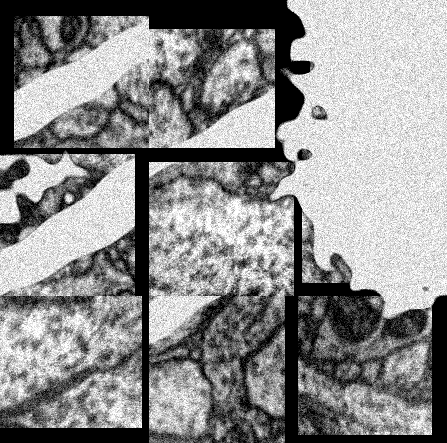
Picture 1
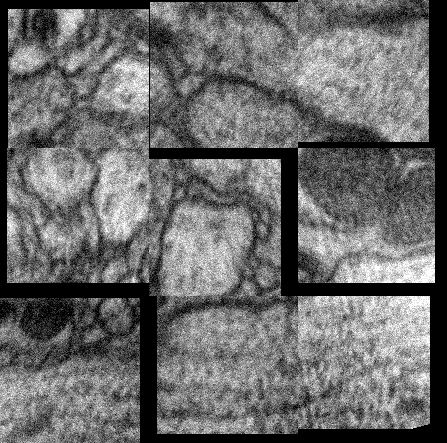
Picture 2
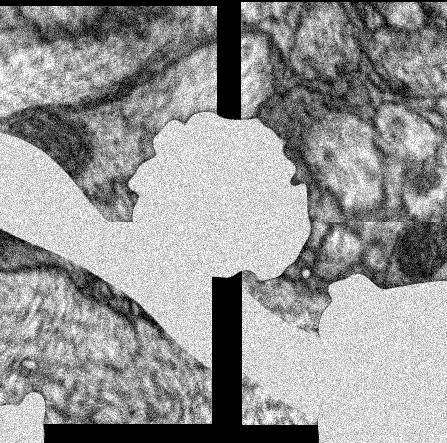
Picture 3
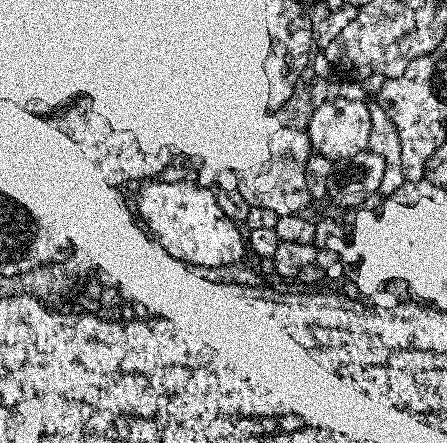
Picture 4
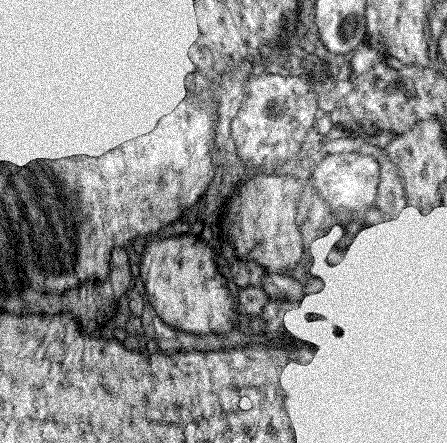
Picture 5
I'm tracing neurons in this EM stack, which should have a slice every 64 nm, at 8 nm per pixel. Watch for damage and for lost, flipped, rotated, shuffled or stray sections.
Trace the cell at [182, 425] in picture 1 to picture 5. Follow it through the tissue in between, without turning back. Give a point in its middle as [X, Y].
[182, 283]

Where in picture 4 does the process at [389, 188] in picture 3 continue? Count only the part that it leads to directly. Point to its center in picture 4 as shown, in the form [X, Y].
[318, 166]

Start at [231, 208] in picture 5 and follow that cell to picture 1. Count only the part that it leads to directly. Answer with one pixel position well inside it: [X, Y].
[272, 379]

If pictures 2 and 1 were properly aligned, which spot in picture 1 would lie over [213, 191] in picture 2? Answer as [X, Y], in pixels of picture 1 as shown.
[160, 354]

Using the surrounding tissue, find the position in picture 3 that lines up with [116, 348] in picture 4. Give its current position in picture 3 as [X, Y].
[126, 344]

